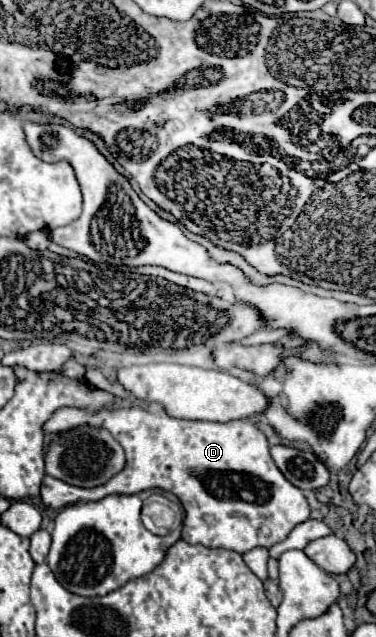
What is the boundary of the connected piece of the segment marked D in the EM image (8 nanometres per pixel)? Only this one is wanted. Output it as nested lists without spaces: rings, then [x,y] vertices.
[[[63,407],[43,423],[43,433],[61,433],[79,425],[105,427],[111,431],[125,449],[127,465],[109,483],[95,489],[79,489],[45,475],[41,499],[51,509],[63,509],[79,501],[97,501],[107,495],[131,495],[155,487],[179,497],[185,509],[183,541],[237,553],[255,547],[269,549],[287,539],[293,527],[309,519],[309,503],[303,491],[293,487],[277,469],[269,455],[265,435],[253,427],[251,421],[187,421],[169,417],[165,409],[149,413],[143,407],[99,411]]]

